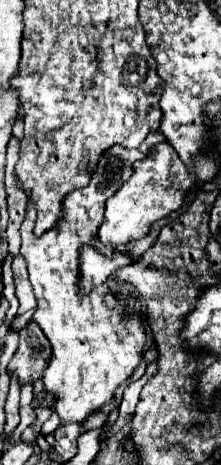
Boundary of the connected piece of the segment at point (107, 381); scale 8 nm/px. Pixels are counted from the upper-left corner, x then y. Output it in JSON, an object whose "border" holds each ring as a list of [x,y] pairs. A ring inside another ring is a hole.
{"border":[[[121,145],[111,147],[109,151],[103,153],[101,163],[93,171],[91,185],[87,185],[83,189],[75,189],[73,193],[69,193],[65,197],[63,221],[59,223],[59,227],[43,233],[41,237],[35,237],[33,235],[33,225],[35,225],[35,207],[33,205],[27,209],[25,221],[21,225],[21,237],[23,237],[21,255],[27,261],[29,279],[31,279],[33,291],[37,295],[37,309],[33,313],[33,321],[43,329],[43,333],[47,335],[47,339],[51,343],[51,359],[43,373],[43,383],[45,383],[45,389],[57,397],[55,411],[59,413],[61,425],[81,423],[95,409],[109,403],[115,397],[115,389],[133,375],[133,371],[137,369],[137,365],[141,363],[141,357],[143,357],[143,345],[145,345],[143,315],[141,315],[141,303],[133,293],[117,293],[107,283],[103,283],[103,285],[95,285],[91,289],[91,293],[85,297],[77,295],[79,293],[79,277],[81,277],[79,247],[89,245],[89,247],[95,247],[97,251],[103,251],[105,255],[111,255],[111,247],[103,245],[97,239],[95,231],[99,229],[99,223],[103,221],[105,201],[131,177],[133,163],[139,159],[143,159],[143,153],[137,149],[131,151],[131,149],[123,149]]]}

